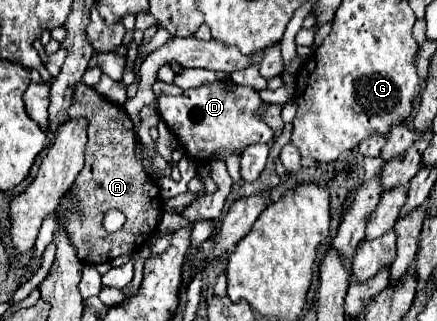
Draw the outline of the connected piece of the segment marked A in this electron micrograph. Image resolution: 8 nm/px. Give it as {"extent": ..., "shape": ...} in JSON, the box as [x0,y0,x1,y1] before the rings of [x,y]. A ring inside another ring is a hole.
{"extent":[57,82,163,264],"shape":[[[79,82],[75,86],[73,102],[71,102],[67,114],[71,118],[85,116],[89,120],[89,128],[87,128],[89,142],[87,142],[87,148],[85,148],[85,168],[79,172],[75,184],[71,186],[71,190],[67,193],[75,196],[75,208],[68,213],[64,213],[61,209],[61,200],[57,210],[58,213],[63,214],[66,229],[73,236],[73,246],[77,250],[79,260],[85,262],[85,264],[99,264],[99,262],[111,262],[113,258],[123,256],[123,254],[137,252],[139,246],[143,246],[151,238],[151,234],[155,232],[157,222],[159,222],[159,212],[163,212],[163,202],[161,202],[161,194],[159,194],[157,184],[151,180],[151,176],[145,174],[143,166],[135,160],[135,134],[133,134],[133,124],[131,124],[127,112],[123,108],[111,104],[109,100],[103,100],[95,90],[87,88],[83,82]],[[109,208],[117,208],[127,216],[125,228],[115,232],[115,234],[107,234],[103,224],[101,224],[103,214]]]}

